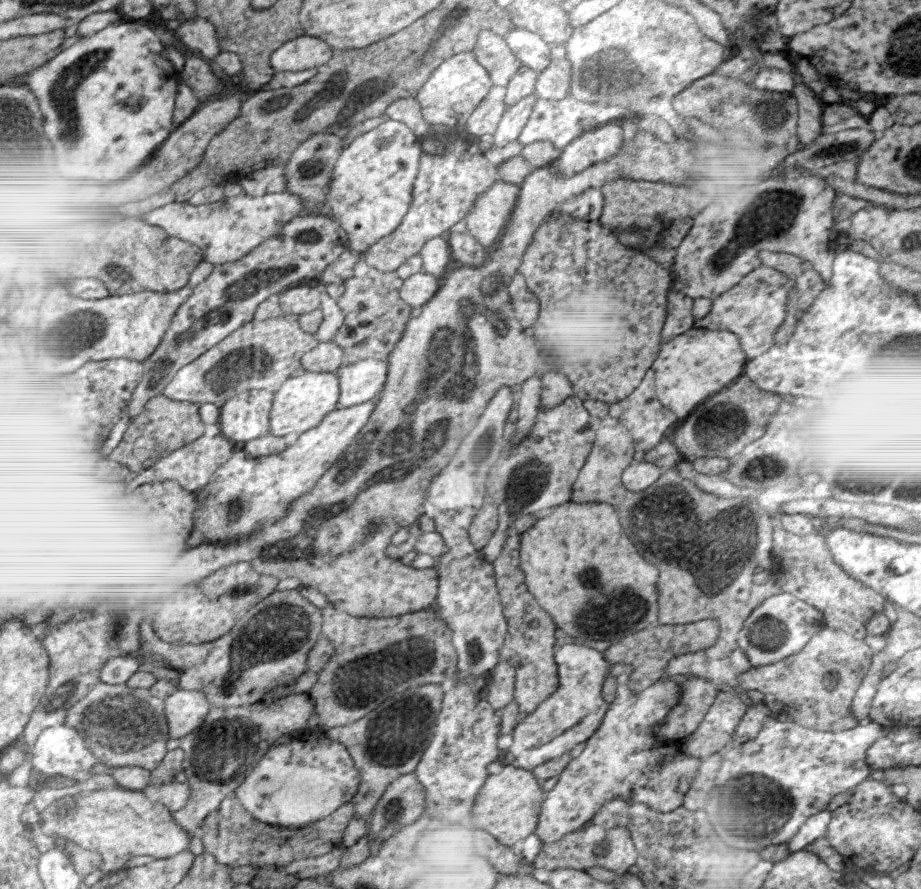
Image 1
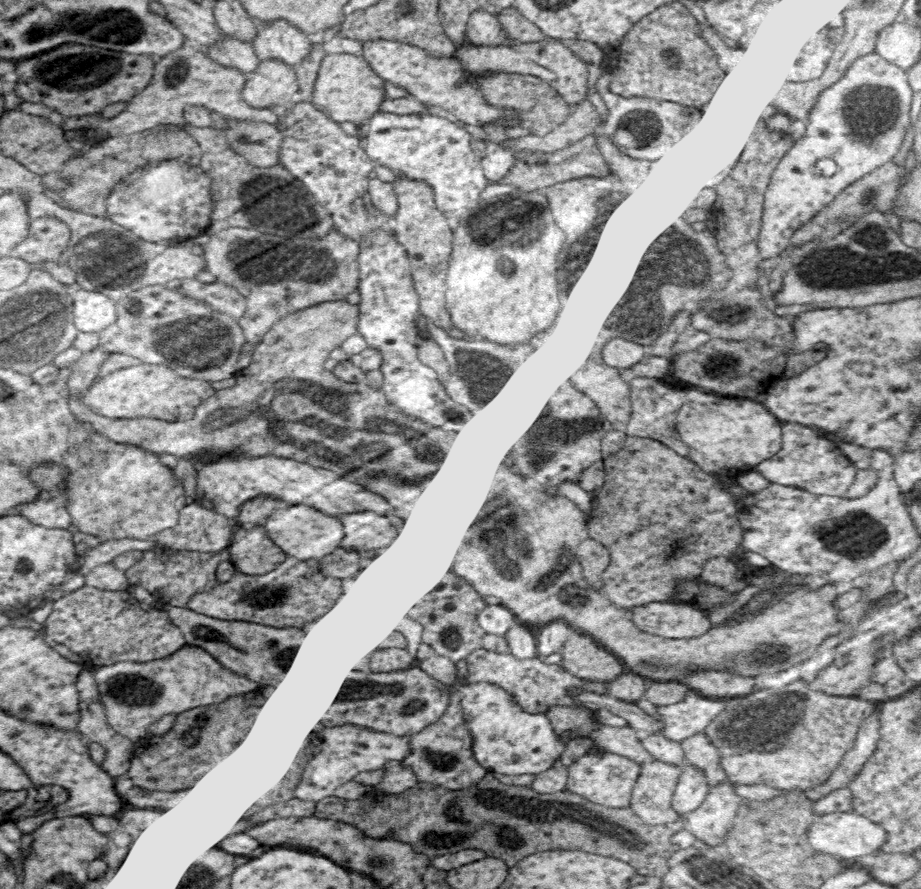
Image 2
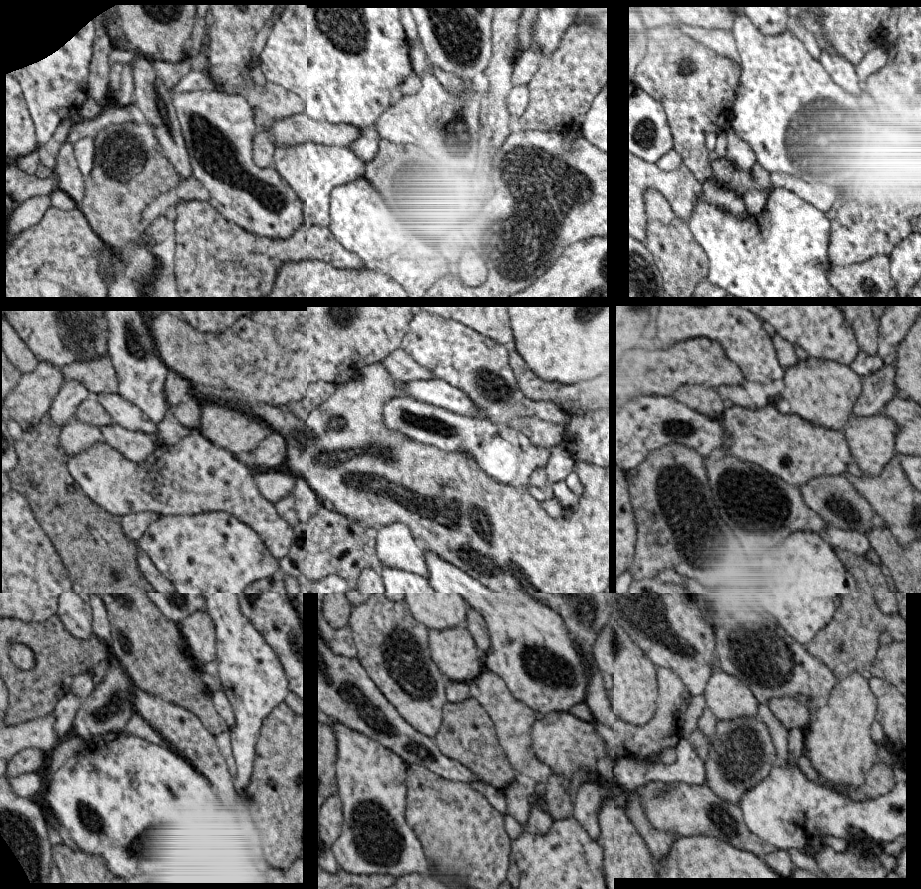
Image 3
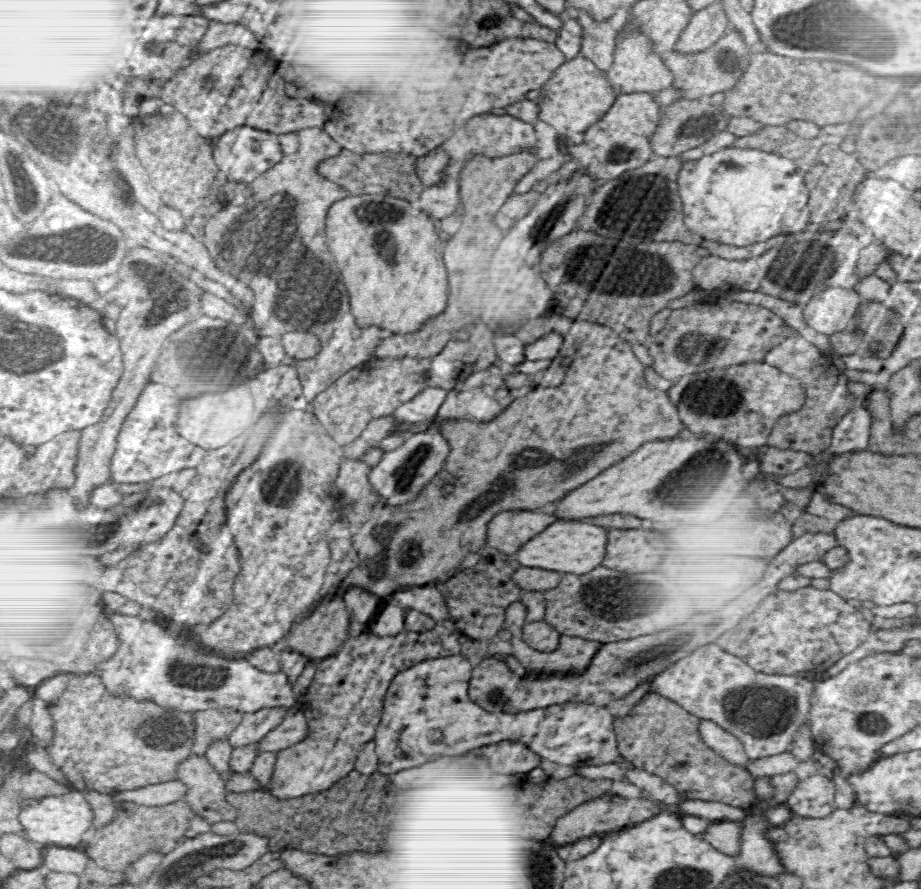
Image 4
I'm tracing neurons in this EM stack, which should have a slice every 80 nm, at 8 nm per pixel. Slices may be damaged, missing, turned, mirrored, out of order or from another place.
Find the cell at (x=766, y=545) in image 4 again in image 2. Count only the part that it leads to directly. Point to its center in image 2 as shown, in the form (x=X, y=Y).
(x=197, y=530)

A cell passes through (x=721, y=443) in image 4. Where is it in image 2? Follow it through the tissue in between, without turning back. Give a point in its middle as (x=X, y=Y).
(x=223, y=484)

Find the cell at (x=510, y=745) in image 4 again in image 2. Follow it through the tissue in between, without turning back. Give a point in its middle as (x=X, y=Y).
(x=397, y=778)

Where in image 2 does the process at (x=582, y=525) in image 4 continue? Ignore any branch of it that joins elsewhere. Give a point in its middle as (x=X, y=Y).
(x=302, y=533)

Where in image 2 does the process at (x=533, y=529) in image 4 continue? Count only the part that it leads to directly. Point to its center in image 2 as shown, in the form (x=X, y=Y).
(x=369, y=532)

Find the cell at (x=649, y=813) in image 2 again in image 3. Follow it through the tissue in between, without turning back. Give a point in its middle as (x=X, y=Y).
(x=75, y=437)

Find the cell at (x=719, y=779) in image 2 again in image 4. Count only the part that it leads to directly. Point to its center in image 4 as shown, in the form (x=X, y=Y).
(x=210, y=725)

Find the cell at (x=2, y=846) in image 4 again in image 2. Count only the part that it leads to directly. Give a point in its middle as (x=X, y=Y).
(x=890, y=869)

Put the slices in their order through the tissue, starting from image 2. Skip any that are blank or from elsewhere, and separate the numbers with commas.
2, 1, 3, 4

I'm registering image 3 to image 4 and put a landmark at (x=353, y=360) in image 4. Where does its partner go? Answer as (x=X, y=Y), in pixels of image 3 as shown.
(x=480, y=321)

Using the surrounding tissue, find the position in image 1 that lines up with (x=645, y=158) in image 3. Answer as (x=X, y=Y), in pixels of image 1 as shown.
(x=745, y=629)

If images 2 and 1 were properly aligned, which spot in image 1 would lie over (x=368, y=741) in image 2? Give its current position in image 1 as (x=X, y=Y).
(x=243, y=232)

